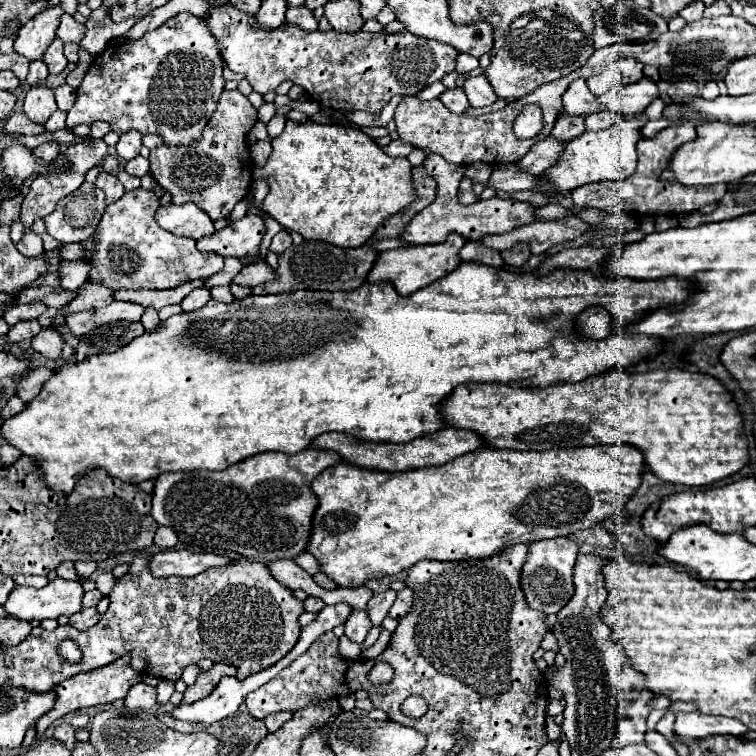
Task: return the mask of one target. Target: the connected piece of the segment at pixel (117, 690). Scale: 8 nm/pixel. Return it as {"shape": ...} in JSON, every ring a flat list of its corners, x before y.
{"shape":[[124,656,124,658,118,658,114,660,112,664,108,666,102,666,102,668,96,668,96,670,90,670,90,672,82,672,82,674,76,674,64,682,60,682,58,686,54,686,54,694,56,694,56,704,54,708,44,714,38,722,36,722,36,736,42,736,46,732,46,728,56,722,58,718,62,718,64,714,68,712,74,712,78,708,88,708,88,706,100,706,100,704,110,704,118,698,124,698,126,692,142,680,142,674,138,674,136,670,130,668,130,656]]}

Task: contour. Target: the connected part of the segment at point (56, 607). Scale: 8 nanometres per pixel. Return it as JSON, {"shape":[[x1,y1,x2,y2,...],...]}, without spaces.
{"shape":[[56,578,40,590,30,586,16,586,2,608,10,616,16,616,22,620,58,618,62,614,72,616,74,612,80,610,82,594,84,590,78,582]]}

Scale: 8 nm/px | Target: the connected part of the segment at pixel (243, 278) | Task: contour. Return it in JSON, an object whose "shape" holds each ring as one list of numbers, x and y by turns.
{"shape":[[260,260,260,262,254,262,254,264,244,266,234,276,232,282,240,284,240,286,254,288,254,286,260,286,260,284,266,284,266,282,272,282,272,280,276,280,276,270,272,266,268,266,264,260]]}

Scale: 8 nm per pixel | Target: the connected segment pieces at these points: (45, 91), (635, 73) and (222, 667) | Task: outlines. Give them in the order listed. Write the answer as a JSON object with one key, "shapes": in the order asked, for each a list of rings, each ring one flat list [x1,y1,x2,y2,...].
{"shapes":[[[34,86,28,90,26,100,24,100,24,114,36,122,36,124,44,124,54,112,56,112,56,100,54,100,54,92,46,86]],[[622,58,620,64,620,84,632,84,632,82,638,82,644,74,642,74,642,64,634,58]],[[214,664,210,670,200,672,194,686,186,688,184,698,182,698,180,704,192,704,196,700,206,698,216,688,216,684,220,682,222,676,236,676,236,668,228,666,228,664]]]}

